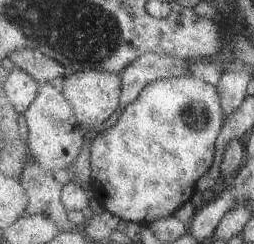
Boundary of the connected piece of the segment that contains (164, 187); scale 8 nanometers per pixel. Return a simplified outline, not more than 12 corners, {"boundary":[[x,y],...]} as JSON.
{"boundary":[[187,75],[95,140],[96,200],[139,225],[195,200],[225,121]]}

